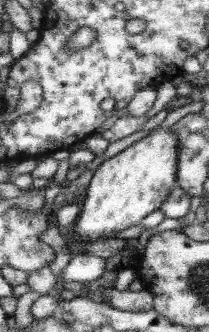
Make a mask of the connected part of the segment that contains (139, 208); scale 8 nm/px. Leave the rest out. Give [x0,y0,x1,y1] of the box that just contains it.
[76,127,179,241]

